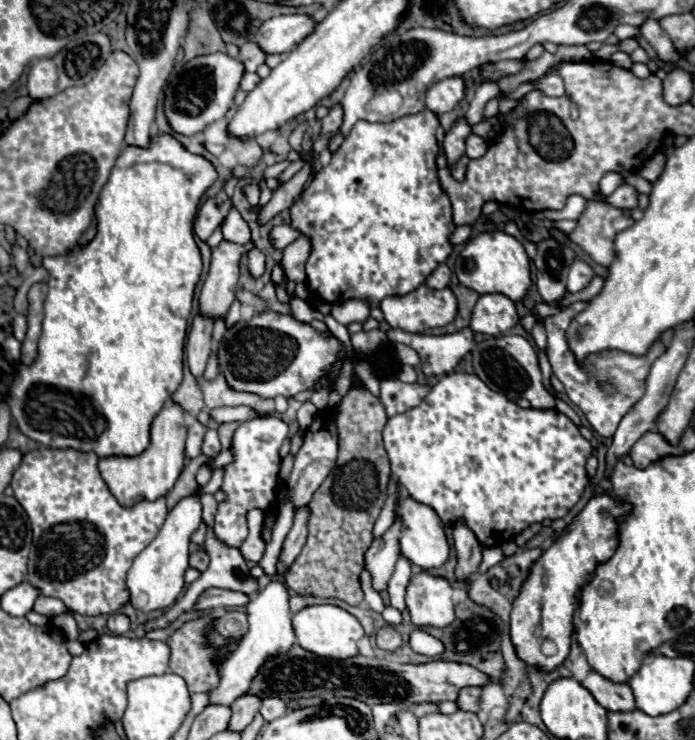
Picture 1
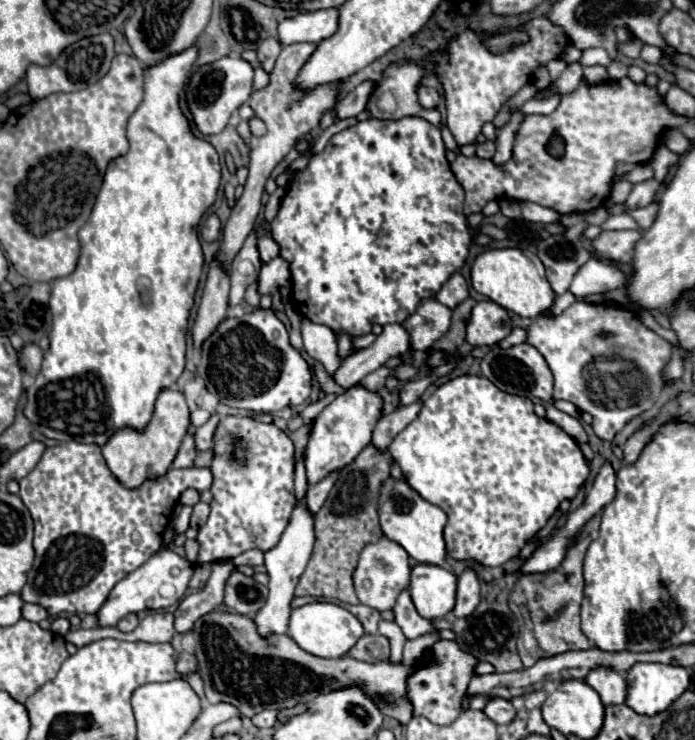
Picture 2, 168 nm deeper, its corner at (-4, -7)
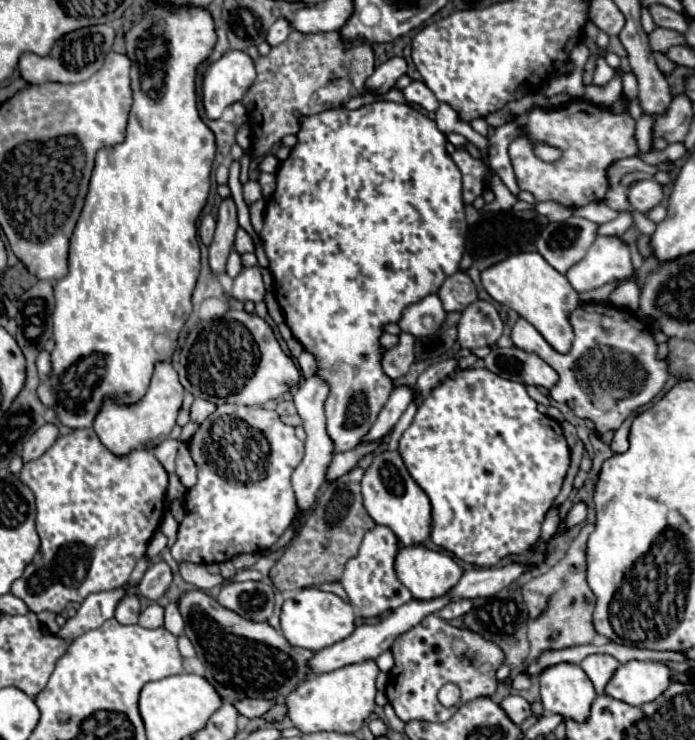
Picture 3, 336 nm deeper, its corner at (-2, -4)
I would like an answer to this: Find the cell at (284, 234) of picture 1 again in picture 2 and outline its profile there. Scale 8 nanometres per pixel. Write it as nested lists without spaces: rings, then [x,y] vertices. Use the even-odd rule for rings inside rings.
[[[260,236],[258,238],[258,252],[260,252],[262,262],[268,262],[280,254],[280,246],[276,244],[276,240],[272,240],[272,236]]]

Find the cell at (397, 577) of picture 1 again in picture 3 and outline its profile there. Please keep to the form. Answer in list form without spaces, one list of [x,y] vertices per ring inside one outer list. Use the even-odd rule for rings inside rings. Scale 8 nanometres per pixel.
[[[428,615],[422,623],[402,633],[390,651],[394,655],[394,667],[388,673],[386,697],[404,723],[414,719],[444,723],[460,709],[460,705],[476,697],[494,695],[498,687],[496,671],[504,665],[504,653],[498,645],[478,637],[478,633],[470,633],[470,629],[460,629],[442,621],[438,615]],[[446,683],[454,683],[462,691],[460,701],[450,709],[442,707],[436,697]]]

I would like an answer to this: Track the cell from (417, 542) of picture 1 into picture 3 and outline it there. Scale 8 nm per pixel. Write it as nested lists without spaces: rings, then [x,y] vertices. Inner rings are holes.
[[[382,449],[374,455],[370,467],[364,471],[362,477],[362,497],[368,515],[378,525],[390,527],[402,545],[416,545],[430,537],[430,499],[410,477],[398,451]]]

